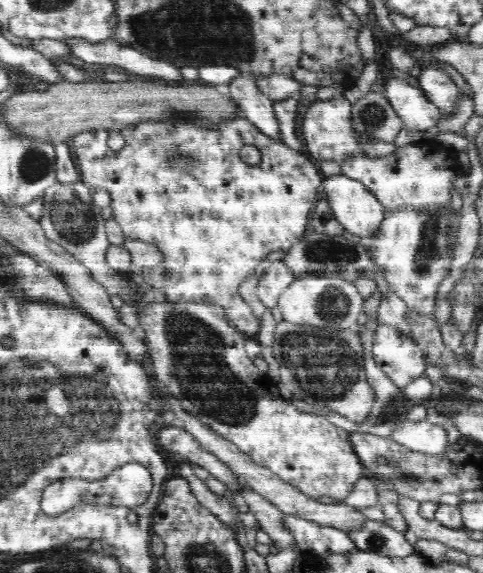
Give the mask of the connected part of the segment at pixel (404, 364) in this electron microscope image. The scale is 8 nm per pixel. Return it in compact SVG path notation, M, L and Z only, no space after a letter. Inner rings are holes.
M377 327L372 352L376 365L402 392L415 378L425 376L426 364L420 346L395 327Z

